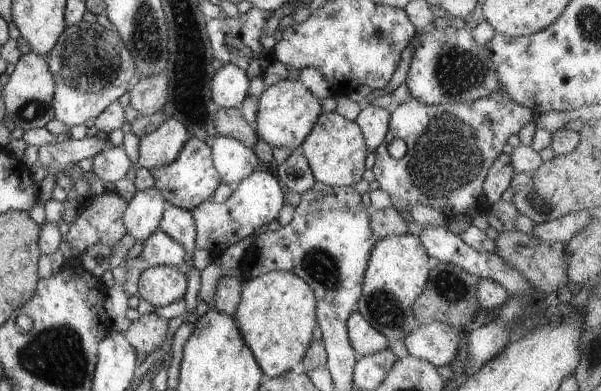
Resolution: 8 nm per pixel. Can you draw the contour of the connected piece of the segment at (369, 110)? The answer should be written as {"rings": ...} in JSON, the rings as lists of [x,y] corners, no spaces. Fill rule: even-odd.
{"rings":[[[363,105],[354,120],[363,133],[369,151],[374,151],[383,142],[389,130],[390,113],[386,109]]]}

